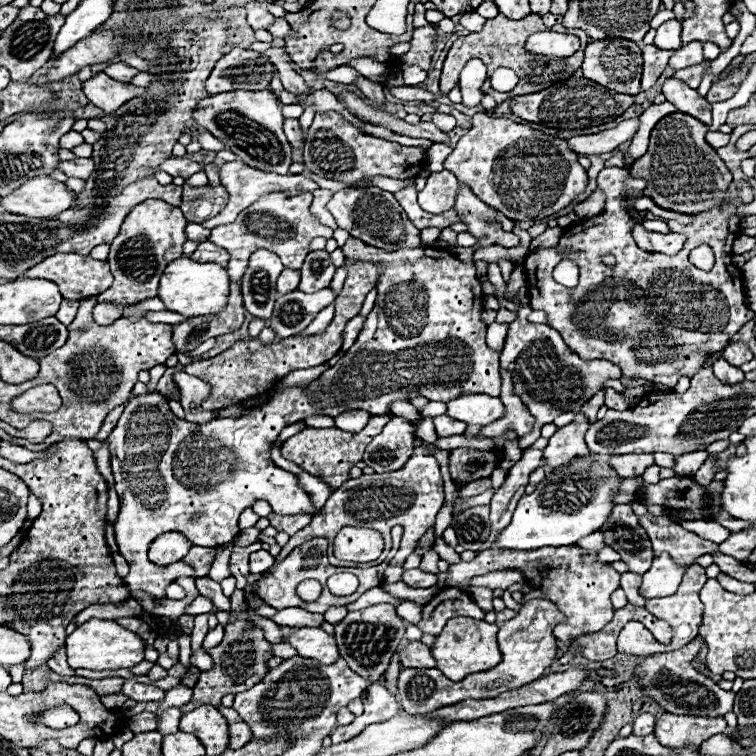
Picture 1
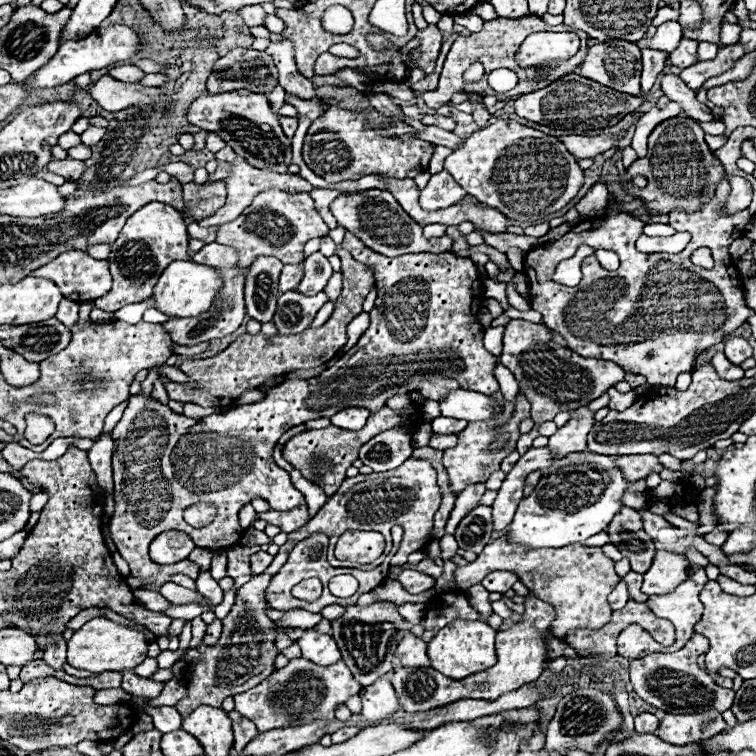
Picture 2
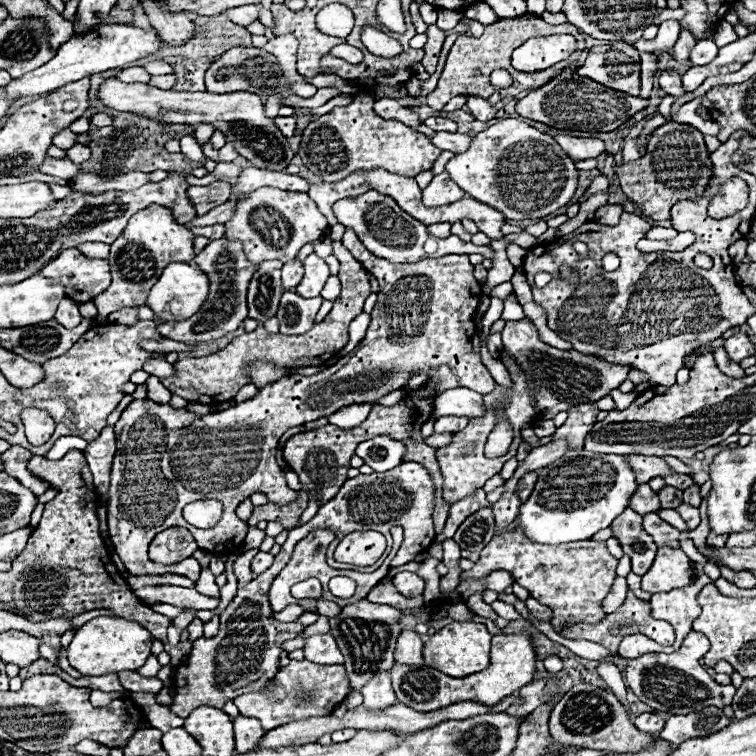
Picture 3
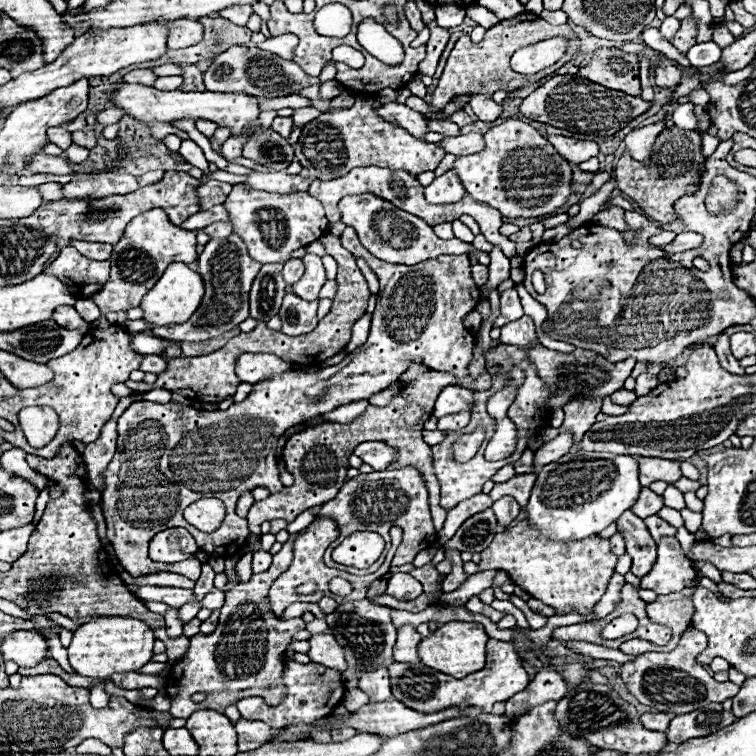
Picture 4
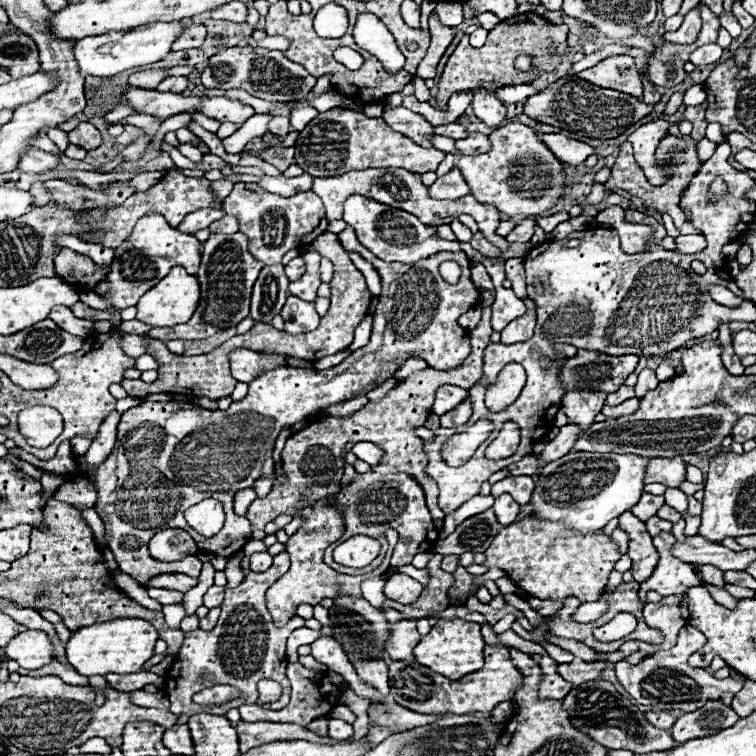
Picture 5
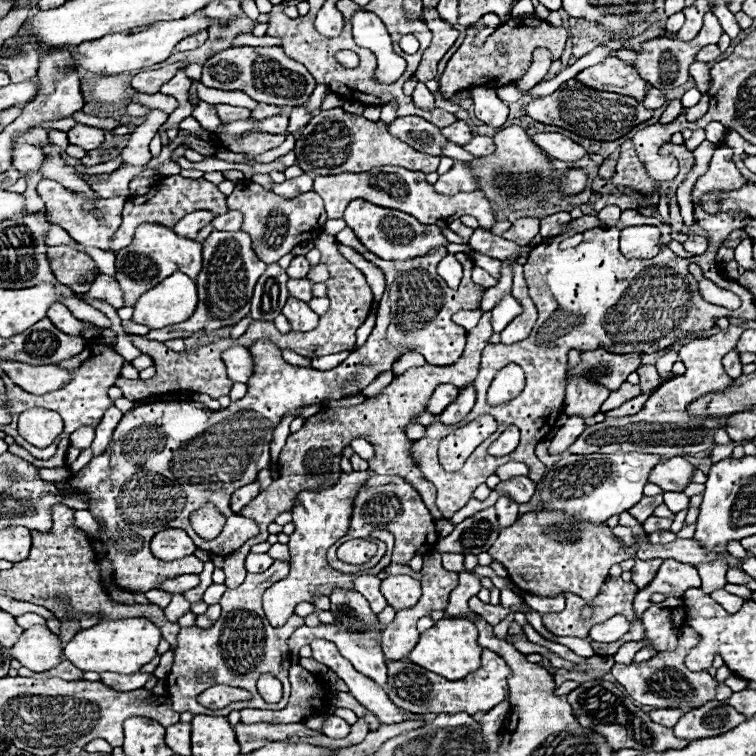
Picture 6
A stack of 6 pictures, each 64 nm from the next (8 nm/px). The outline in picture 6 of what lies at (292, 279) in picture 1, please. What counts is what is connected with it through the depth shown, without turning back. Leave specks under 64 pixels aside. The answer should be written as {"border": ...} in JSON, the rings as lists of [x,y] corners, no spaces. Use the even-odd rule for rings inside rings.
{"border":[[[296,256],[296,258],[290,262],[290,266],[286,268],[286,274],[288,274],[290,278],[304,278],[304,276],[308,274],[308,270],[310,270],[308,260],[306,260],[304,256]]]}

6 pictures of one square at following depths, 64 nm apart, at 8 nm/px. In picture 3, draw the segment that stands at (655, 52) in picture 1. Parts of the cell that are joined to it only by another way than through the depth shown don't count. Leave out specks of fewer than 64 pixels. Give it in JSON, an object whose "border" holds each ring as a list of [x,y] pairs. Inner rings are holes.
{"border":[[[644,52],[642,54],[642,98],[648,98],[652,92],[652,84],[654,84],[654,76],[658,74],[658,56],[652,52]]]}

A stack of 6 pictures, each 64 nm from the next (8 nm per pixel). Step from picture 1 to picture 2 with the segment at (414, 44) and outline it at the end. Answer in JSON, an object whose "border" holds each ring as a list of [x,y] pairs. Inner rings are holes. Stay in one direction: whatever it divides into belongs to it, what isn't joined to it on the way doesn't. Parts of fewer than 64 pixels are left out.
{"border":[[[428,24],[428,28],[418,30],[416,38],[420,40],[420,46],[416,50],[420,50],[420,56],[414,58],[412,62],[416,66],[420,66],[426,74],[432,74],[438,52],[440,52],[440,44],[442,44],[442,32],[438,32],[436,24]]]}

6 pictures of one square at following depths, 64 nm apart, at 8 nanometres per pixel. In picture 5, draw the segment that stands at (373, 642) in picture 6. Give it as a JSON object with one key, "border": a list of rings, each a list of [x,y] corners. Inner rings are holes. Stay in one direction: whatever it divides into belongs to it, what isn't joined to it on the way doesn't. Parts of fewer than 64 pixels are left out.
{"border":[[[298,628],[298,630],[294,630],[292,634],[290,634],[290,638],[288,638],[288,660],[298,660],[298,646],[302,646],[302,644],[310,644],[310,640],[314,640],[314,638],[318,638],[318,636],[322,636],[322,632],[316,632],[316,630],[310,630],[310,628]],[[358,660],[354,664],[360,680],[366,680],[368,686],[374,686],[380,694],[387,696],[390,692],[388,666],[384,660]]]}

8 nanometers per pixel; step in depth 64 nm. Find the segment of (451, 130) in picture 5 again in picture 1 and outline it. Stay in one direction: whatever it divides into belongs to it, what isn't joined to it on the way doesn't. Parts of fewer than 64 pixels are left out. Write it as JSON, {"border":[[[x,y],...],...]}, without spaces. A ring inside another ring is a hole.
{"border":[[[440,112],[424,114],[424,116],[422,116],[422,120],[424,120],[424,122],[434,122],[442,132],[450,132],[450,130],[456,126],[454,116],[450,116],[450,114],[440,114]]]}

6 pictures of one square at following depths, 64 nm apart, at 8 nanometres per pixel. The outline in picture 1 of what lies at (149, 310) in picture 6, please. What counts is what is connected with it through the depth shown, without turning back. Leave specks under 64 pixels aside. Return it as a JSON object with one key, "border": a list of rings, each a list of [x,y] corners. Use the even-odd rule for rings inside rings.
{"border":[[[178,258],[178,260],[170,262],[162,274],[158,298],[166,304],[168,310],[190,318],[190,316],[222,312],[228,302],[228,290],[230,290],[230,278],[228,278],[226,268],[222,268],[220,264]]]}

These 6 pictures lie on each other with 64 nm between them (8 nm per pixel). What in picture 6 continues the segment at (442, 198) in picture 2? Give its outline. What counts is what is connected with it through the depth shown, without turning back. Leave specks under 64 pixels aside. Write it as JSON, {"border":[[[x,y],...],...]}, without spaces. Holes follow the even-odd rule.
{"border":[[[456,162],[446,174],[438,178],[438,182],[434,184],[434,190],[446,196],[454,196],[458,192],[474,192],[476,190],[474,174],[470,172],[470,168],[466,168],[464,162]]]}

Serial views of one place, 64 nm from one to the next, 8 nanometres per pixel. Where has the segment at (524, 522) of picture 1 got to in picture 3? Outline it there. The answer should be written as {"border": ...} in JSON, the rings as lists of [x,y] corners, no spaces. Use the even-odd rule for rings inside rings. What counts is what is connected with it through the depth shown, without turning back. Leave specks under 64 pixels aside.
{"border":[[[568,450],[560,460],[542,468],[532,496],[520,506],[516,522],[524,536],[536,544],[558,546],[590,540],[622,514],[622,508],[628,506],[636,486],[638,482],[626,464],[626,456]]]}

